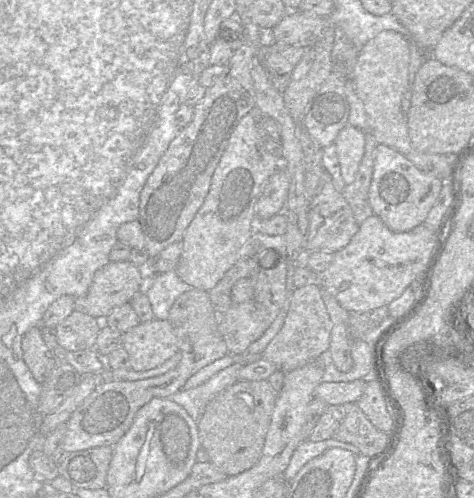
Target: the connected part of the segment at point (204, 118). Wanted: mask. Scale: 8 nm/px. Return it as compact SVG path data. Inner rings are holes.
M247 42L234 51L225 72L219 80L206 89L204 97L194 106L190 123L181 128L171 141L157 166L148 177L140 196L139 222L145 237L145 248L150 258L158 258L170 244L182 241L183 235L202 206L211 185L212 176L227 147L229 138L241 119L255 107L255 91L251 69L258 55L257 47Z

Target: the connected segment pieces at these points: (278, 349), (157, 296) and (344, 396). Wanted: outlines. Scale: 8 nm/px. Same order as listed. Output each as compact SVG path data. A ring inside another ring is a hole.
M319 281L294 289L284 324L261 354L284 373L317 361L329 349L332 323L321 295Z
M175 270L158 274L149 286L141 291L146 293L152 307L154 318L168 320L169 312L175 300L192 287L182 281Z
M366 380L351 382L321 382L314 390L314 398L330 405L356 403L366 387Z

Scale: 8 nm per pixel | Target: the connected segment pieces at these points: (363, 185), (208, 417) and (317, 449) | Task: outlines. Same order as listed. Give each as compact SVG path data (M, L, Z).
M365 132L365 153L353 183L346 185L342 191L343 197L351 207L358 225L374 215L369 203L369 189L374 171L374 152L378 145L371 132Z
M240 380L221 391L206 406L203 415L198 421L200 445L208 453L210 462L222 470L227 476L236 475L248 470L259 460L276 398L277 394L268 381Z
M333 438L318 442L303 440L292 453L289 464L282 474L284 481L289 482L297 474L300 468L304 466L304 464L330 448L345 449L352 452L355 456L361 454L360 450L356 446Z

